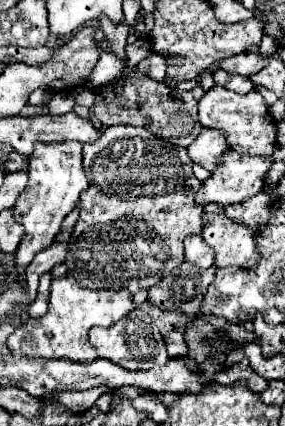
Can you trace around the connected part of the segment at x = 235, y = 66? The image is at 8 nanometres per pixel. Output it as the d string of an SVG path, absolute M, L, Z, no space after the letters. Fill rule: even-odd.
M240 53L236 57L230 59L222 59L220 67L228 73L236 73L236 75L254 75L256 71L260 71L266 65L266 59L254 55L254 53Z

